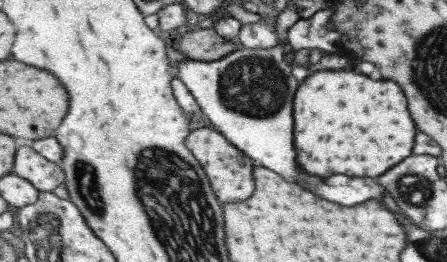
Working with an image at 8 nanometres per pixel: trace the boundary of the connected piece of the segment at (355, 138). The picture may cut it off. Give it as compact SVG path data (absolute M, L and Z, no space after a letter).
M328 70L328 72L316 72L300 84L300 94L296 94L296 138L300 138L300 162L304 162L304 170L308 170L308 174L312 176L328 178L332 174L346 174L350 178L366 178L366 176L376 178L412 154L414 136L416 136L416 124L408 112L406 98L398 88L398 84L392 80L372 80L364 74L348 72L348 70Z

